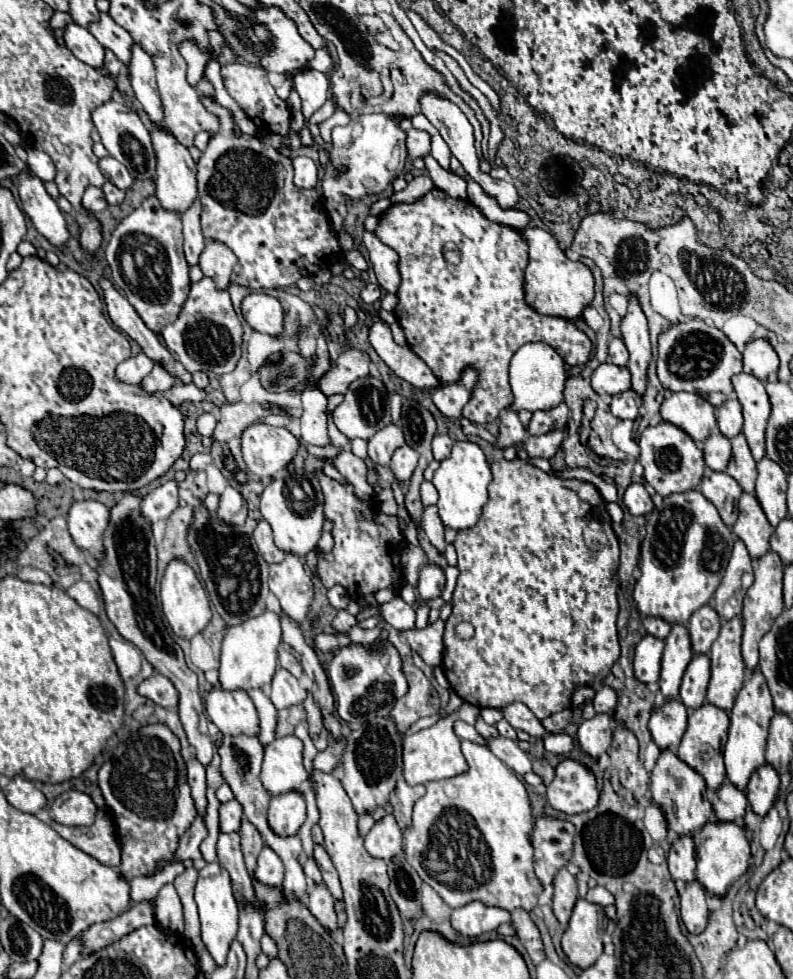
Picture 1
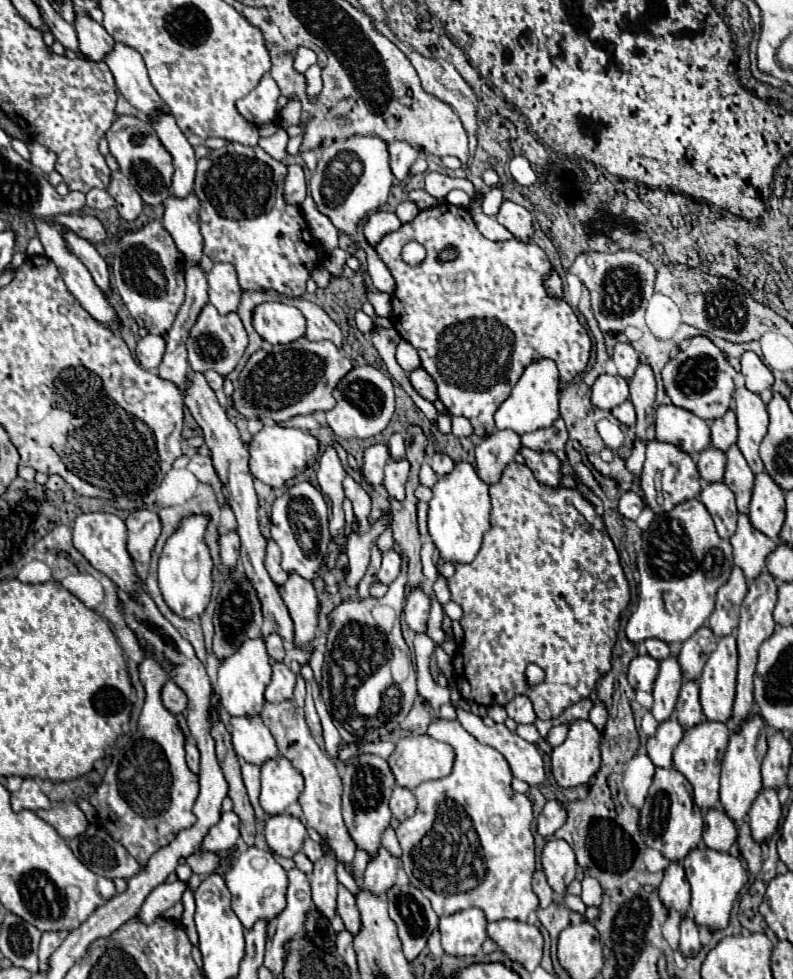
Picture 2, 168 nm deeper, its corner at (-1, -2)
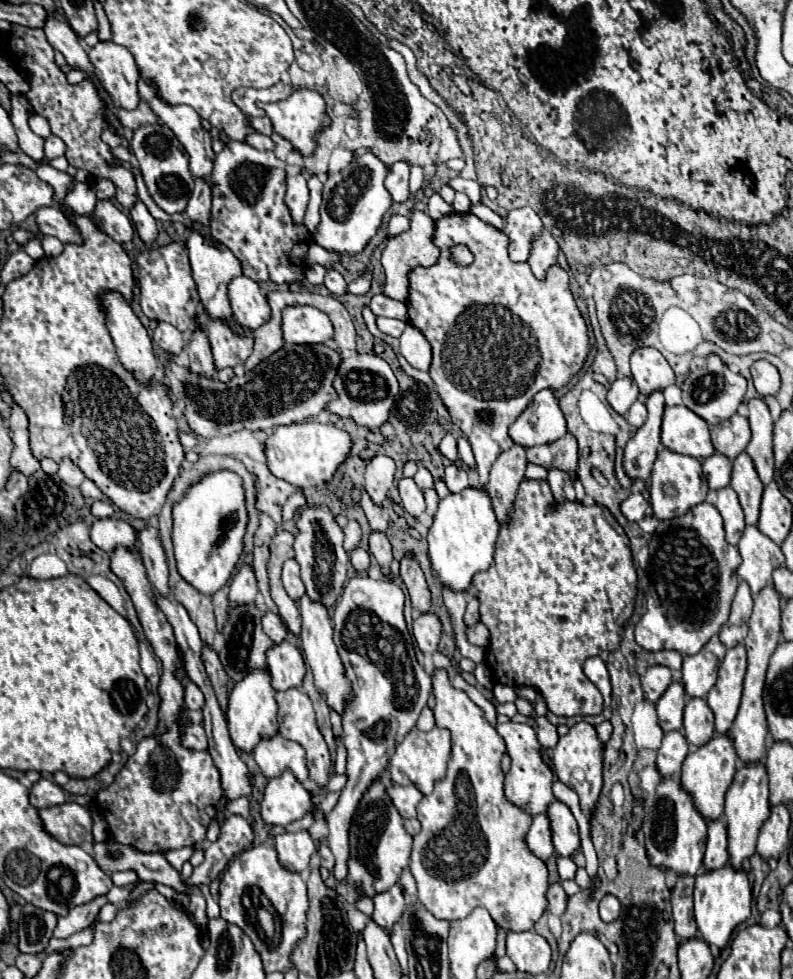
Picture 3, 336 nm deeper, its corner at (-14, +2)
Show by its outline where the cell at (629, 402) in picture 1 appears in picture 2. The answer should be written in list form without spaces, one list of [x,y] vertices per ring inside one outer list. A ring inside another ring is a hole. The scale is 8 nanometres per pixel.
[[[625,401],[625,403],[617,405],[611,413],[613,413],[613,417],[617,421],[621,421],[623,425],[627,425],[629,429],[635,427],[635,409],[633,409],[633,403],[631,401]]]

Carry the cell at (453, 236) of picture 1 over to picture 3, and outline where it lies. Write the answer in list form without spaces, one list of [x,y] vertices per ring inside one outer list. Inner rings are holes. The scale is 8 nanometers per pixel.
[[[470,211],[468,213],[452,213],[452,215],[446,215],[444,219],[438,219],[436,225],[434,225],[434,237],[432,237],[434,245],[440,249],[440,257],[438,261],[432,265],[432,267],[414,267],[412,269],[412,275],[408,275],[410,279],[410,295],[408,295],[408,321],[420,329],[420,333],[428,339],[428,343],[432,345],[432,353],[434,353],[434,359],[432,359],[432,365],[430,365],[430,377],[432,381],[436,383],[436,389],[438,389],[438,395],[442,397],[442,403],[446,405],[448,413],[452,415],[454,423],[462,429],[462,433],[468,437],[470,445],[472,445],[472,451],[474,451],[474,457],[476,457],[476,467],[478,467],[478,475],[480,475],[480,485],[478,487],[486,487],[488,483],[488,471],[492,467],[492,463],[496,461],[496,457],[510,449],[514,443],[512,443],[512,437],[508,435],[508,425],[528,407],[528,403],[532,401],[532,397],[540,391],[540,389],[560,389],[564,387],[582,367],[584,367],[584,361],[590,353],[590,339],[588,339],[588,325],[580,313],[580,309],[576,307],[576,301],[572,297],[572,291],[570,291],[570,281],[568,281],[568,273],[558,265],[554,263],[544,279],[536,279],[536,275],[532,275],[532,269],[528,267],[528,263],[512,263],[512,259],[508,257],[508,237],[484,223],[482,219],[478,219],[476,215],[472,215]],[[454,243],[464,243],[470,247],[470,251],[474,253],[474,263],[468,265],[468,267],[460,267],[456,263],[450,261],[450,245]]]

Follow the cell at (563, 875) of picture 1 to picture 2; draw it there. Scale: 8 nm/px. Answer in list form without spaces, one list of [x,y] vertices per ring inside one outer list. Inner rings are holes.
[[[551,837],[541,851],[541,865],[553,891],[565,895],[565,885],[573,881],[575,867],[577,867],[575,853],[569,847],[569,843],[563,839]]]

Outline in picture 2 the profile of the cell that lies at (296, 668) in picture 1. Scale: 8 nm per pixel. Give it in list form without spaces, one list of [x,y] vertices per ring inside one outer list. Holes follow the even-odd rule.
[[[269,633],[269,635],[265,637],[265,647],[267,647],[269,657],[273,657],[275,661],[281,661],[281,659],[283,659],[283,655],[285,655],[285,651],[283,651],[283,641],[281,641],[281,637],[279,637],[277,633]]]

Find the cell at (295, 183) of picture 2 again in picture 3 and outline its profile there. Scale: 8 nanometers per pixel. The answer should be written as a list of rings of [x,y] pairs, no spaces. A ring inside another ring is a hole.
[[[288,173],[286,185],[288,185],[288,189],[286,189],[286,205],[290,207],[294,223],[302,223],[306,207],[308,207],[308,199],[310,199],[306,177],[302,173],[296,173],[296,175]]]

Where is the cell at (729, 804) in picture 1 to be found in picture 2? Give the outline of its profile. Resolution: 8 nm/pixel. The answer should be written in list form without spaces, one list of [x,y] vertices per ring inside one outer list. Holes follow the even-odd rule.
[[[707,811],[703,817],[703,843],[709,849],[727,853],[737,839],[737,827],[723,811]]]

